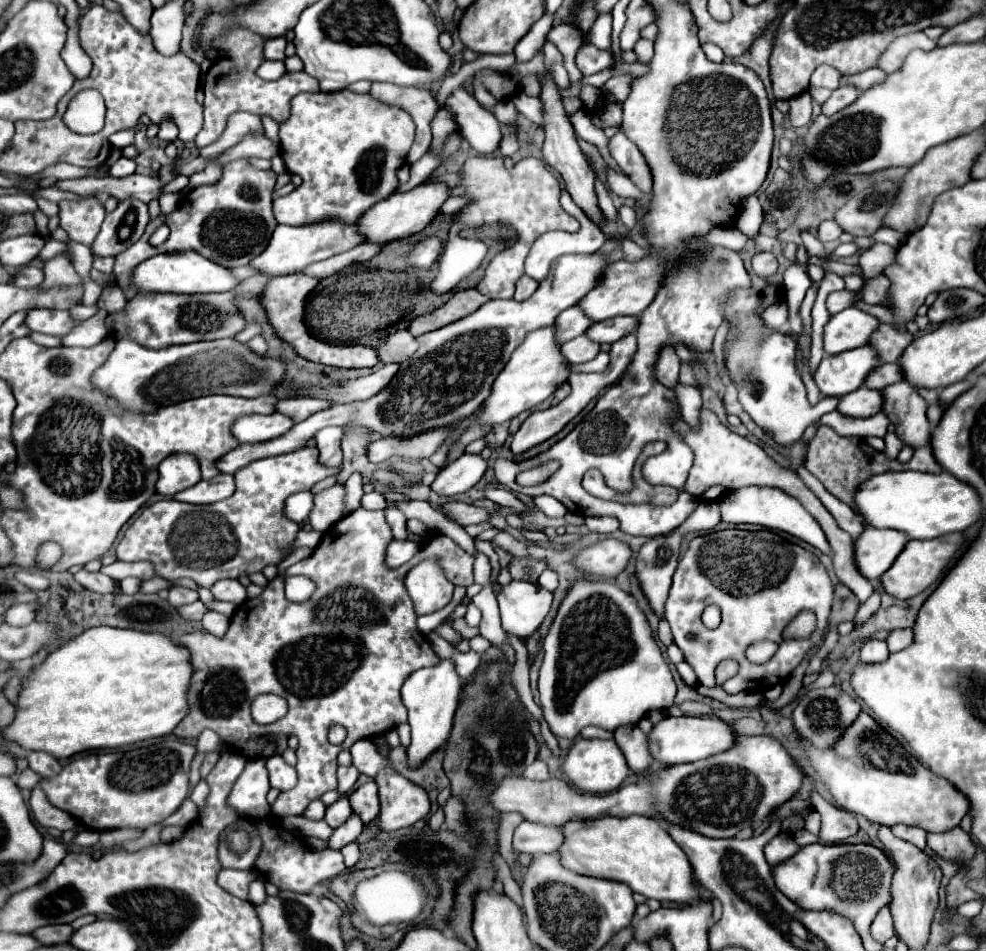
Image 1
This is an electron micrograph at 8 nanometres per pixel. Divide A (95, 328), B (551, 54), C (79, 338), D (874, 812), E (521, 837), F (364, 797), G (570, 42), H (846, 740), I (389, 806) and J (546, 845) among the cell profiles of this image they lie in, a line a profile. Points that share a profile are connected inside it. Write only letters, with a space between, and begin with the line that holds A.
A C
B
D H
E J
F
G
I

